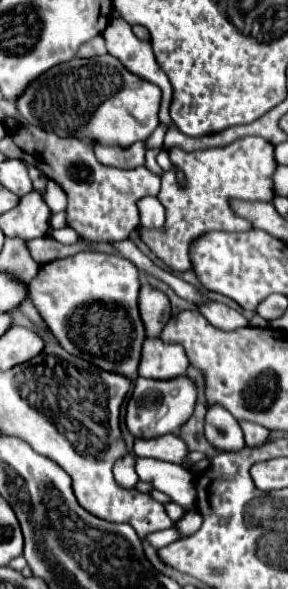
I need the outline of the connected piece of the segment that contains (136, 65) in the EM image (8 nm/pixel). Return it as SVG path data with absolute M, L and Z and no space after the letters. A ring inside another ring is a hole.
M115 17L105 29L103 37L107 41L107 51L113 57L117 57L131 73L155 83L163 91L159 121L167 129L173 127L173 119L169 115L169 79L157 65L151 43L137 39L131 31L131 25L123 17Z

